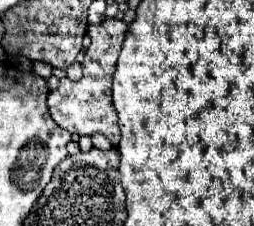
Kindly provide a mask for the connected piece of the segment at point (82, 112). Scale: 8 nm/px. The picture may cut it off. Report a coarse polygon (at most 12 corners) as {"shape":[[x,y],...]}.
{"shape":[[88,25],[80,81],[50,91],[52,119],[70,133],[120,141],[112,75],[128,25]]}

